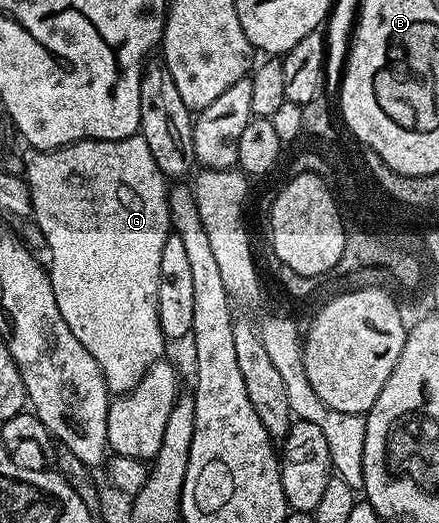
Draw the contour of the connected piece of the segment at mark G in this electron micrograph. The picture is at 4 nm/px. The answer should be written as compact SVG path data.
M141 136L124 140L87 140L74 142L71 146L61 146L58 150L31 149L25 155L24 177L32 194L33 221L38 221L38 230L50 249L48 273L52 292L56 296L56 308L60 308L60 316L64 316L64 324L72 328L72 336L80 344L84 344L85 353L94 359L95 366L102 369L106 378L106 386L111 395L117 396L131 390L144 376L144 372L154 362L163 357L162 349L168 346L168 339L162 334L160 316L158 315L158 277L160 276L160 252L164 249L164 240L171 233L170 209L166 203L168 193L167 179L156 168L156 160L152 160L152 152L148 152L148 144Z

